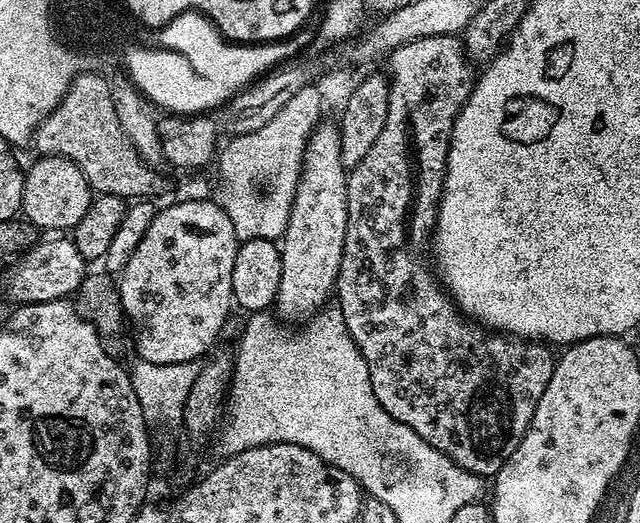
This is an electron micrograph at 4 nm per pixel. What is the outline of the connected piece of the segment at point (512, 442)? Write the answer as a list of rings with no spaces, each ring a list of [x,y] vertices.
[[[458,36],[449,37],[422,37],[416,41],[409,41],[404,45],[392,50],[386,58],[385,63],[391,68],[390,83],[391,94],[389,95],[389,115],[385,119],[385,127],[381,127],[381,135],[377,135],[377,143],[369,147],[369,155],[361,159],[361,163],[350,166],[347,175],[347,230],[345,231],[345,247],[341,255],[341,267],[339,277],[335,280],[335,289],[339,301],[343,304],[341,315],[349,327],[349,335],[353,343],[361,351],[365,363],[369,367],[369,379],[373,383],[373,395],[377,395],[377,403],[385,407],[393,419],[405,423],[425,443],[429,443],[437,451],[446,453],[452,461],[455,461],[468,473],[476,473],[478,477],[484,479],[494,478],[496,473],[501,471],[501,467],[517,451],[521,439],[527,434],[527,428],[531,426],[533,415],[537,411],[537,403],[541,395],[545,395],[545,387],[549,387],[549,379],[553,379],[555,370],[556,354],[544,342],[529,341],[522,337],[504,335],[498,331],[492,331],[474,320],[463,316],[455,307],[454,301],[445,292],[442,284],[437,280],[436,274],[419,257],[414,257],[411,253],[419,253],[423,249],[423,244],[432,240],[435,232],[435,216],[439,214],[439,201],[443,197],[443,180],[447,174],[447,152],[451,142],[451,132],[453,123],[461,111],[461,107],[469,99],[471,88],[475,86],[477,80],[476,70],[469,60],[468,50],[459,42]]]

